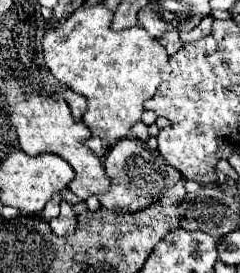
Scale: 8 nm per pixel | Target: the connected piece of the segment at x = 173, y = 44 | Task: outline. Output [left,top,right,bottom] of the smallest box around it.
[159,31,183,55]

